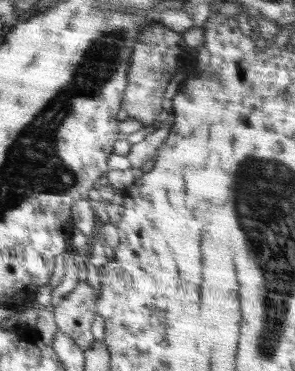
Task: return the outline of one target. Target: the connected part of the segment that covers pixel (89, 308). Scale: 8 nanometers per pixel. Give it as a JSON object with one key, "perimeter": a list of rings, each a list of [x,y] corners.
{"perimeter":[[[80,282],[71,293],[67,293],[59,305],[52,308],[57,329],[67,334],[75,343],[89,349],[95,337],[91,324],[95,319],[95,292],[87,282]]]}

